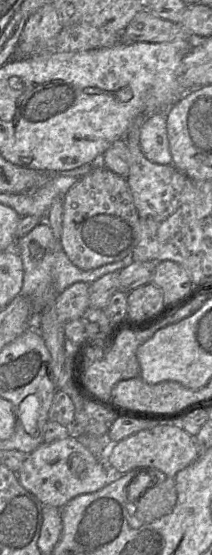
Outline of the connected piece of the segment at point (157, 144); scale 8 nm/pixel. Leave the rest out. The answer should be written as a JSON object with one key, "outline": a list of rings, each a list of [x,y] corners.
{"outline":[[[157,113],[146,118],[140,130],[139,143],[142,153],[149,161],[160,165],[172,164],[166,113]]]}

